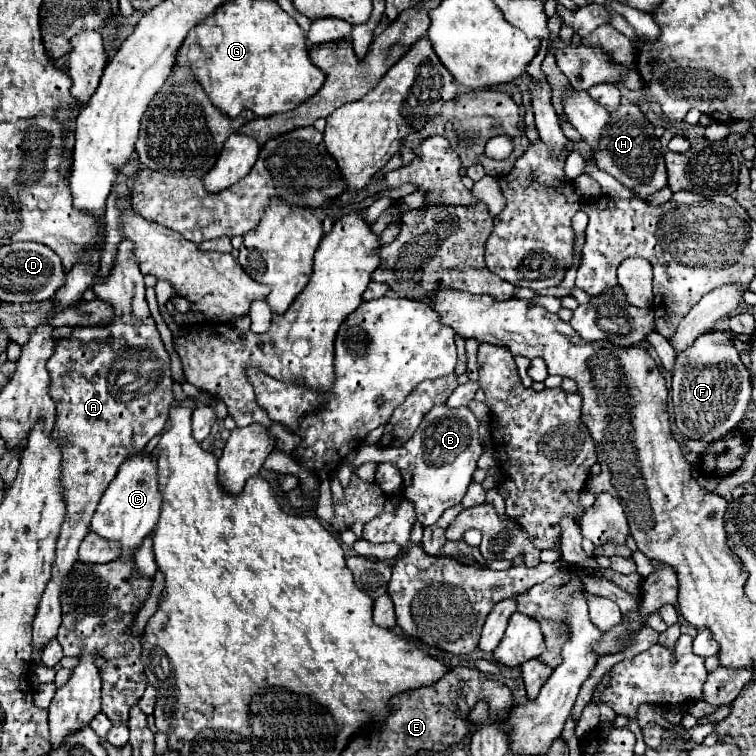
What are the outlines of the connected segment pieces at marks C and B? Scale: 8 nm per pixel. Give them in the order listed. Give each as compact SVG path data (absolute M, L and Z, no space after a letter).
M147 451L131 455L121 467L117 477L109 483L107 491L103 493L97 511L91 519L91 531L99 533L109 541L121 543L121 557L133 555L135 547L153 531L159 513L161 513L161 491L159 491L159 475L157 463L151 459Z
M435 405L427 415L423 415L419 429L413 437L397 449L379 449L375 445L361 445L355 453L353 465L359 467L373 459L391 461L399 467L403 477L403 495L415 505L417 521L423 527L433 525L445 509L461 503L471 475L477 469L477 461L483 453L479 443L479 421L469 407L449 407Z

